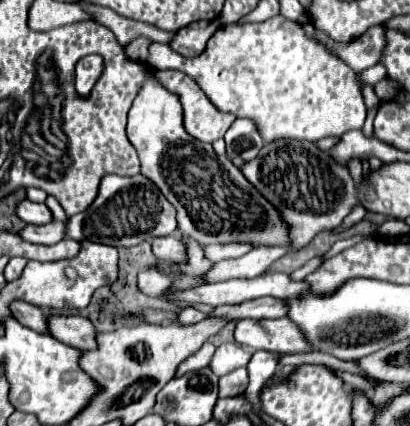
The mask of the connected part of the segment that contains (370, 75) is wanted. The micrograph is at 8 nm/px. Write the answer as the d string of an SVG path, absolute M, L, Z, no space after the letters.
M372 66L372 68L368 68L368 70L364 70L364 72L360 72L360 80L364 82L364 84L368 84L368 86L376 86L380 80L384 80L386 78L386 74L384 74L384 66Z

